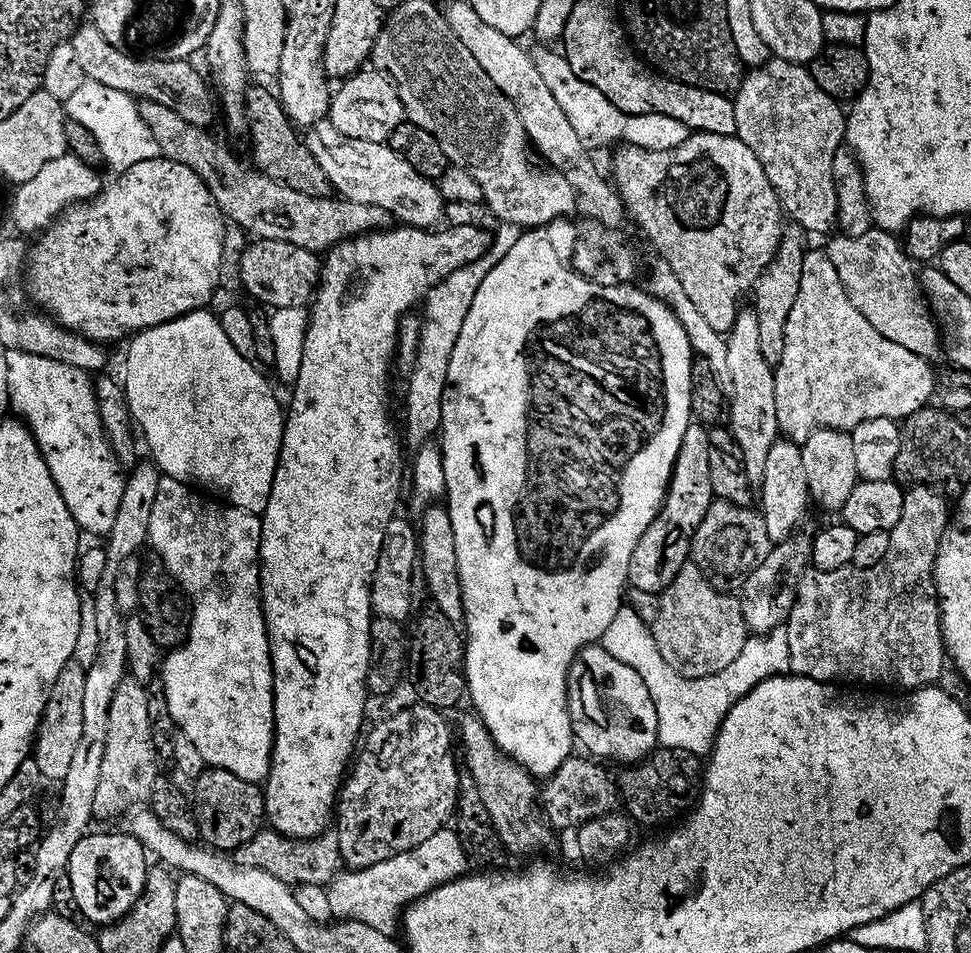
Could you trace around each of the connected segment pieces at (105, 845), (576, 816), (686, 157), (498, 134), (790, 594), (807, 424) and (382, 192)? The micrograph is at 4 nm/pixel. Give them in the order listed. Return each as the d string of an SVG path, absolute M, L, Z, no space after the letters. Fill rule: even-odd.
M127 831L104 832L101 836L87 837L79 853L80 865L76 868L76 888L84 901L80 908L88 920L97 920L100 926L108 926L132 911L146 887L144 856L146 849L141 841Z
M579 754L568 757L554 775L547 777L540 790L540 806L544 808L543 815L556 830L571 828L576 830L581 824L588 823L592 819L611 813L617 806L618 784L612 776L603 768L603 763L595 759L583 760Z
M693 131L684 144L670 150L644 149L631 146L620 146L616 150L616 157L612 160L613 166L616 167L614 184L627 209L636 214L637 222L648 231L649 238L657 244L659 250L667 257L665 258L667 265L673 268L674 274L677 275L678 281L682 284L682 289L694 302L698 310L702 312L702 316L706 318L710 326L721 334L731 332L736 316L742 310L743 304L740 303L743 302L744 295L747 292L749 295L756 288L764 272L771 266L782 239L782 231L780 232L782 201L776 194L776 188L769 181L769 176L766 174L761 160L756 157L754 150L750 150L750 146L746 146L746 142L740 140L739 136L727 136L726 134L714 134L713 132Z
M432 2L420 3L416 10L401 24L394 40L396 60L404 73L416 80L422 89L422 98L428 110L431 125L438 129L445 143L460 154L461 158L483 188L483 199L499 217L501 223L519 229L539 229L560 216L576 212L576 192L565 178L563 171L534 166L528 158L530 139L526 126L511 98L505 95L493 78L484 70L478 58L453 32L442 8Z
M795 533L789 540L777 543L767 555L766 561L750 574L748 589L742 595L744 617L749 629L760 634L775 632L791 616L798 595L798 584L788 575L794 576L799 572L807 558L809 561L812 550L811 537L802 533Z
M822 258L807 265L807 268L801 276L801 292L798 294L797 302L794 304L790 316L786 319L785 326L785 346L782 354L779 356L778 363L775 365L774 371L774 398L776 399L776 413L780 415L780 432L787 439L803 442L819 431L820 428L839 428L841 430L851 430L856 428L864 420L870 418L890 418L899 421L901 418L907 418L910 414L914 414L918 409L925 407L929 403L928 400L932 396L932 391L936 388L936 380L938 384L938 376L932 373L933 365L929 361L919 357L918 354L911 353L903 346L898 346L897 342L892 342L889 338L884 337L866 320L866 318L854 306L854 302L848 297L846 289L844 289L842 279L838 276L838 270L835 269L834 263L829 258Z
M342 135L332 137L328 142L330 158L336 164L341 174L348 180L349 184L356 190L355 199L361 200L363 204L382 206L390 214L401 216L401 221L407 222L413 227L423 227L428 230L435 229L444 216L445 197L442 195L441 187L428 176L424 176L409 160L401 155L399 149L387 145L388 143L370 139L354 139Z

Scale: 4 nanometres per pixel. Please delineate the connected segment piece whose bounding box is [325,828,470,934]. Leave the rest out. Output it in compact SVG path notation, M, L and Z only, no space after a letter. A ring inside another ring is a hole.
M440 829L412 850L392 855L374 866L339 871L325 889L326 904L332 916L366 923L382 933L393 933L395 910L415 903L430 891L469 871L470 861L459 833L450 829Z

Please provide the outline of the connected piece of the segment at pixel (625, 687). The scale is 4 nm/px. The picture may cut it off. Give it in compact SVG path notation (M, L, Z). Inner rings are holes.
M603 646L583 649L583 660L580 712L584 715L584 725L581 728L579 725L579 739L580 736L584 739L584 744L593 752L589 752L593 757L603 758L605 761L643 761L657 747L661 726L660 715L656 713L656 703L648 691L648 684L629 664L610 654Z

